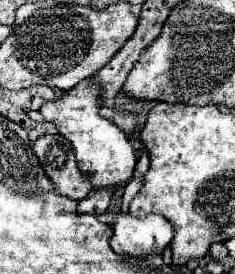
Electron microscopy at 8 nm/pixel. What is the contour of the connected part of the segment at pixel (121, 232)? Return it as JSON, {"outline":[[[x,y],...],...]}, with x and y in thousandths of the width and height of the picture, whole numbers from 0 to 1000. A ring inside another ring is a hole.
{"outline":[[[494,763],[477,770],[477,799],[468,894],[494,923],[596,938],[647,916],[689,916],[740,865],[732,821],[689,785],[647,777],[621,792],[570,792]]]}

